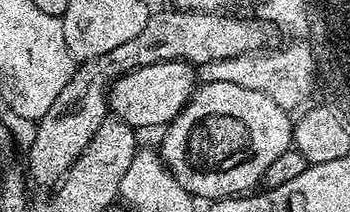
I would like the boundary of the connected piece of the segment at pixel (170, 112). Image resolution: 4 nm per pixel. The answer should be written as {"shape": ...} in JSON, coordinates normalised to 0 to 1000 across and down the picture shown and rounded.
{"shape":[[[523,283],[471,288],[414,307],[397,325],[380,325],[343,354],[317,401],[311,434],[311,505],[326,557],[351,561],[371,599],[406,608],[406,599],[474,604],[494,575],[506,533],[546,467],[563,406],[557,373],[560,321]]]}

